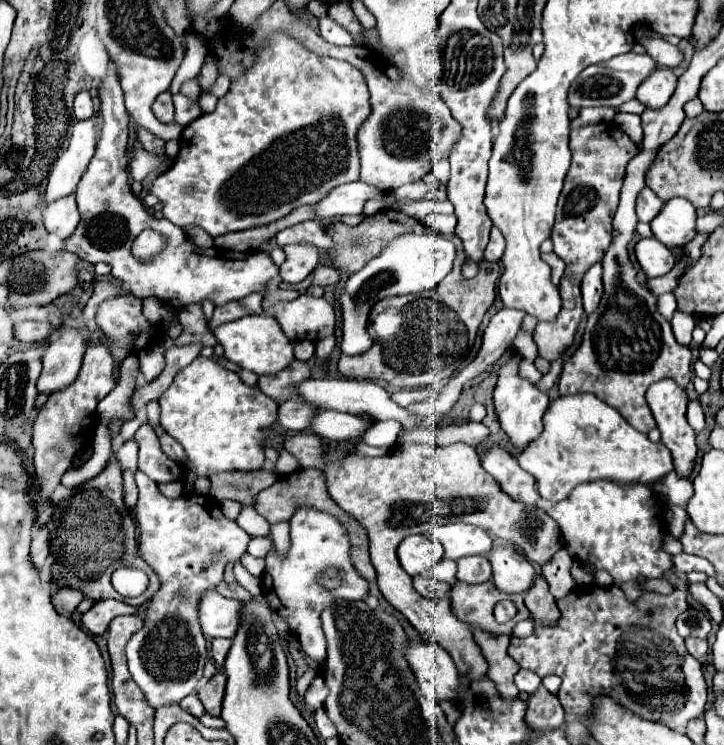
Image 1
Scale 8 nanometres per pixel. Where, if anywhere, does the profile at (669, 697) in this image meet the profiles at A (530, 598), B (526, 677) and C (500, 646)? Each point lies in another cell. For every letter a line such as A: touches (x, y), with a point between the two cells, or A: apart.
A: touches (549, 621)
B: touches (532, 671)
C: touches (510, 656)

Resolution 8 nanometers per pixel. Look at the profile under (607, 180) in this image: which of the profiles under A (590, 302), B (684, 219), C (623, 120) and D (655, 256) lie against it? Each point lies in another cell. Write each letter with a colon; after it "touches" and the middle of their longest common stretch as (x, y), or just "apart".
A: touches (581, 285)
B: apart
C: touches (626, 133)
D: apart

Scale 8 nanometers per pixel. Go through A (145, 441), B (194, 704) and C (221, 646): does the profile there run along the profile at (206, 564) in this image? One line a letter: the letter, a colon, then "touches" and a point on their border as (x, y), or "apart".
A: touches (148, 476)
B: touches (187, 695)
C: touches (209, 649)

